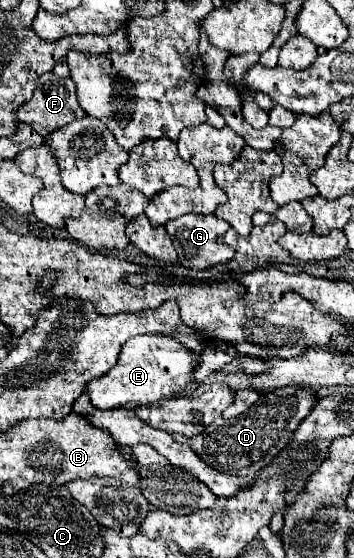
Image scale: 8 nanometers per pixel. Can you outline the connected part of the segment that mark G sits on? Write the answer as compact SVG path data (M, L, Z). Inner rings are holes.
M186 215L186 217L178 217L174 221L168 221L164 227L178 251L178 261L184 267L210 269L212 265L226 263L236 255L236 251L232 247L228 247L220 241L220 237L230 229L230 225L214 215Z

